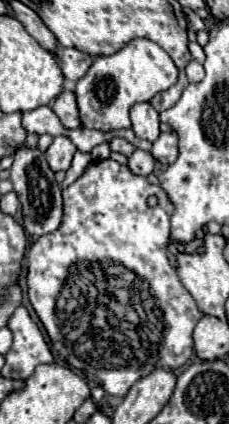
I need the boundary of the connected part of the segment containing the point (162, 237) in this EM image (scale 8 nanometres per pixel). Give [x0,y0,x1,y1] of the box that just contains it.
[27,160,203,398]

